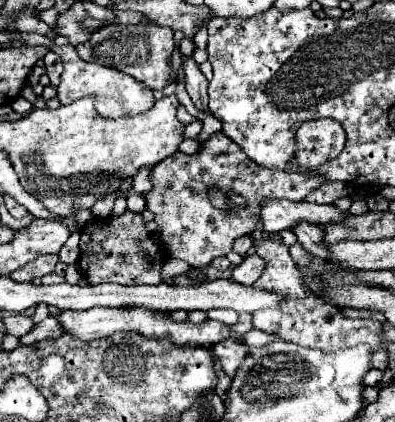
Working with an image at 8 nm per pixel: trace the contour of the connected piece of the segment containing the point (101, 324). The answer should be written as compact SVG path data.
M91 308L91 310L83 310L83 312L75 312L75 310L63 310L57 320L61 322L65 332L73 332L77 338L83 340L97 340L97 338L105 338L105 336L113 336L117 332L137 332L145 338L157 338L157 340L171 340L177 346L213 346L221 340L233 338L237 342L245 342L245 334L249 330L253 330L253 318L251 314L243 312L239 314L237 324L223 324L217 320L205 320L201 324L193 324L189 320L175 320L171 314L165 312L151 312L151 310L121 310L121 308Z

